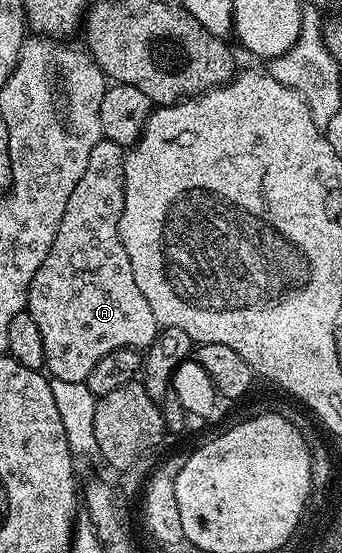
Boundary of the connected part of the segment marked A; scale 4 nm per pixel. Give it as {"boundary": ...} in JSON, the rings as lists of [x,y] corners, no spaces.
{"boundary":[[[103,138],[96,148],[92,148],[88,155],[88,168],[84,168],[80,184],[76,184],[76,188],[72,188],[72,196],[68,196],[68,208],[64,208],[56,240],[52,240],[52,248],[48,248],[44,264],[40,264],[36,276],[32,276],[26,309],[40,327],[40,337],[44,339],[44,370],[50,378],[85,382],[88,372],[92,372],[104,356],[117,350],[145,351],[158,335],[158,321],[156,316],[152,316],[152,308],[148,308],[148,300],[144,300],[140,288],[136,288],[136,276],[132,276],[132,264],[128,260],[128,252],[124,252],[118,231],[118,221],[124,208],[125,163],[123,146],[112,140]]]}

